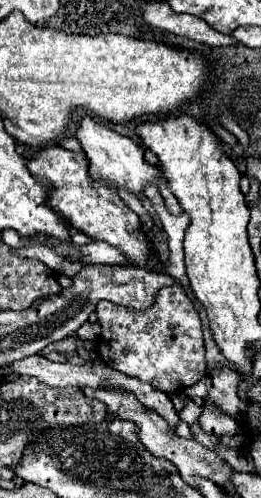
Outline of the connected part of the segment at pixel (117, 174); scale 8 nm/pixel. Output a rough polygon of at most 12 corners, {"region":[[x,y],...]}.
{"region":[[83,116],[75,132],[93,180],[133,194],[157,168],[127,136]]}

